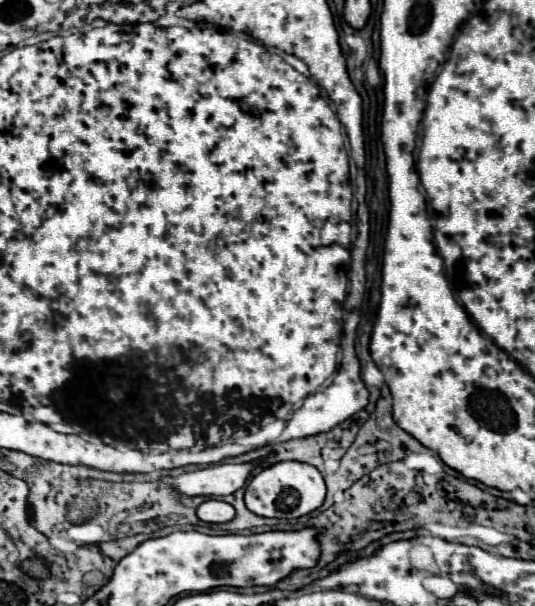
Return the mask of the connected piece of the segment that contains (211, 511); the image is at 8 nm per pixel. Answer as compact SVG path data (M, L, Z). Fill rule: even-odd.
M206 500L198 506L196 512L198 512L198 518L202 522L210 522L210 524L230 522L234 516L234 508L222 500Z

